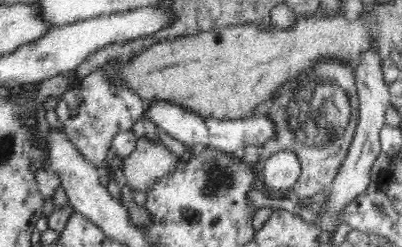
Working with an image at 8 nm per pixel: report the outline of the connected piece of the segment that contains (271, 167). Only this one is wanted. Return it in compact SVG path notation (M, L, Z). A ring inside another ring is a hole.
M279 150L265 159L262 174L263 194L274 197L291 189L297 183L301 174L301 165L292 150Z

